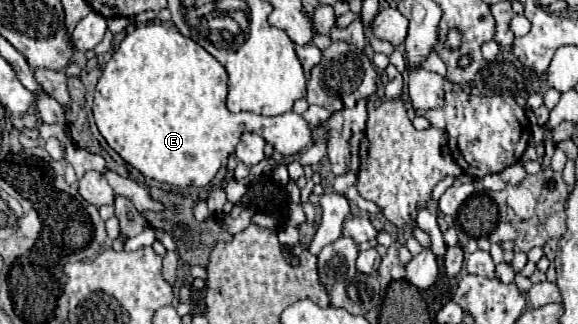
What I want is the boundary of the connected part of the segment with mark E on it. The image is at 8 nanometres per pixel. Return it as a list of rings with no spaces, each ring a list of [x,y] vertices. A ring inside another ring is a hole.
[[[150,21],[147,23],[137,23],[137,29],[131,31],[119,45],[119,49],[113,53],[113,57],[109,59],[109,63],[103,67],[103,73],[99,77],[99,83],[95,87],[93,115],[101,135],[105,137],[105,141],[109,143],[111,149],[115,149],[129,165],[133,165],[135,169],[139,169],[145,177],[149,179],[155,179],[155,181],[163,181],[163,183],[171,183],[171,185],[177,185],[177,187],[189,187],[189,185],[195,185],[195,187],[203,187],[207,185],[215,173],[219,171],[219,167],[227,161],[227,157],[235,151],[235,145],[239,143],[241,135],[243,133],[259,133],[267,143],[273,145],[273,149],[285,157],[291,157],[291,155],[297,155],[299,151],[303,151],[309,141],[311,141],[311,127],[305,123],[305,119],[293,111],[289,113],[283,113],[283,115],[275,115],[275,117],[266,117],[263,115],[256,115],[251,112],[231,113],[227,109],[226,99],[228,93],[228,75],[225,71],[225,67],[219,63],[219,61],[213,61],[213,57],[209,57],[209,53],[205,53],[205,49],[201,49],[201,45],[197,45],[195,41],[191,41],[189,37],[183,37],[172,22]]]

